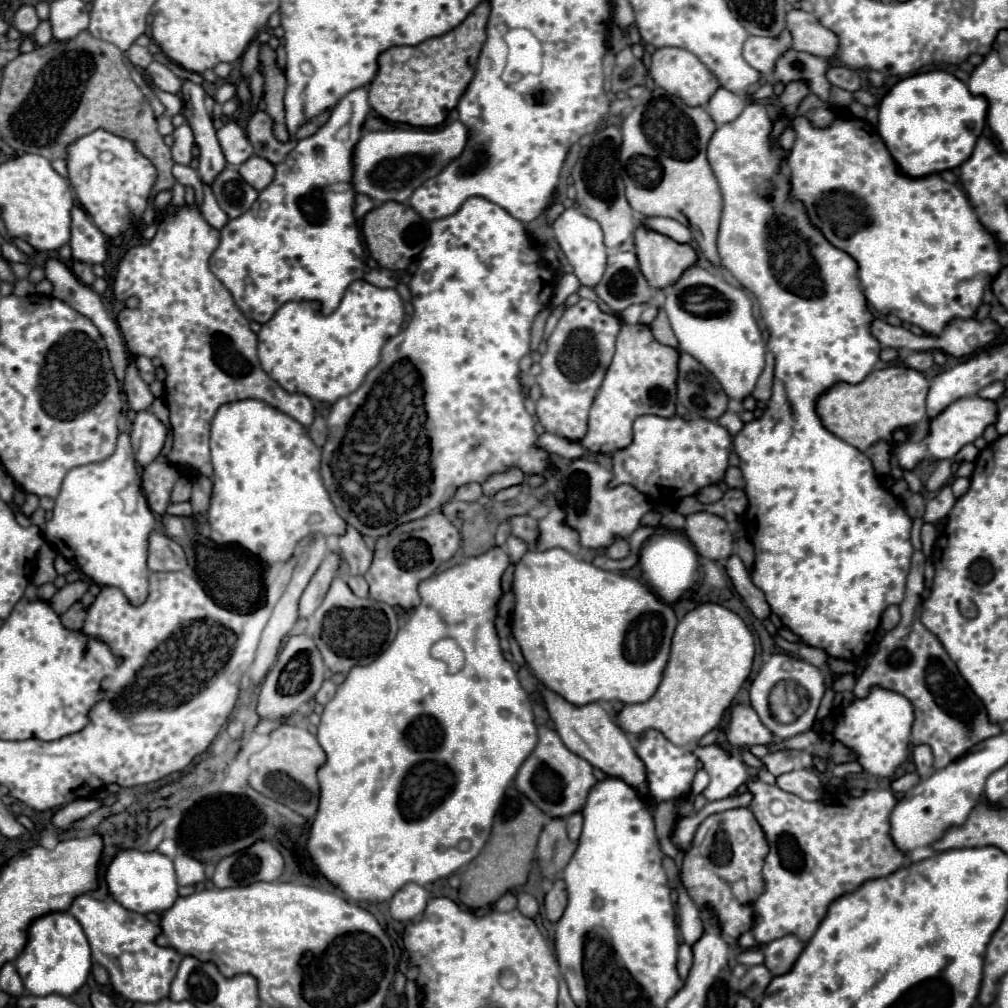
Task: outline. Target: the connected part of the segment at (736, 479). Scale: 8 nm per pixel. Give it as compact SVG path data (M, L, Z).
M729 466L725 472L725 482L729 488L743 488L743 476L741 470L735 466Z

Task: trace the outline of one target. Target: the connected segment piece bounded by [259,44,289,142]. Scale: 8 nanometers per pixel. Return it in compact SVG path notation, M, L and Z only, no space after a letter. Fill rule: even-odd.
M261 46L261 72L265 76L263 84L263 98L265 98L265 112L273 118L273 134L279 142L287 142L287 126L285 126L285 106L283 106L283 96L285 96L285 74L277 66L277 52L269 46Z

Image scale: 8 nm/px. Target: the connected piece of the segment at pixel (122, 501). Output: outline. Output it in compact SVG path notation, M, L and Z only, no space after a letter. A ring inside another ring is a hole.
M127 434L119 436L117 450L103 462L87 464L73 468L61 486L59 496L55 498L53 518L47 522L43 534L45 540L71 564L75 564L87 578L91 578L99 586L115 586L119 588L131 604L143 604L147 600L147 584L149 584L149 534L155 530L155 514L149 512L149 504L141 490L141 474L135 464L135 454L131 450L131 440Z

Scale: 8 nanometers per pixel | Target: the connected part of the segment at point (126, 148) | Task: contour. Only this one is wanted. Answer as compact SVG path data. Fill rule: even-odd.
M95 130L67 148L67 168L71 186L77 192L77 202L87 210L97 228L113 242L119 242L119 234L141 218L147 208L149 190L155 184L155 166L139 154L131 140L113 136L105 130Z

